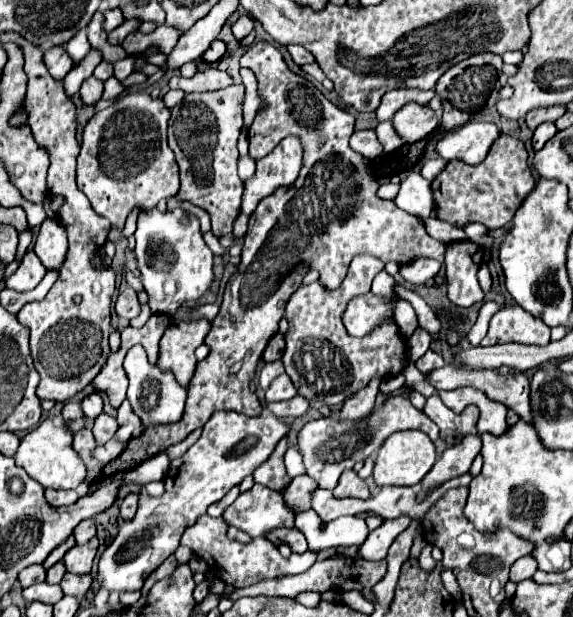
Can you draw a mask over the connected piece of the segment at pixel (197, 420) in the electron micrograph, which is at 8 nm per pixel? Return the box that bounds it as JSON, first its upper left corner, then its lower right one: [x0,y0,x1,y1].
[98,43,446,479]

